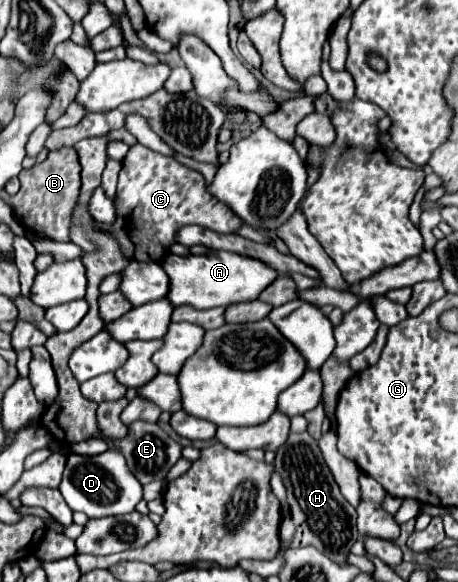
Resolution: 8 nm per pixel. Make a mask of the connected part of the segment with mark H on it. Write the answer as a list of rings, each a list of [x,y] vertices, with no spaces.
[[[290,434],[290,438],[276,450],[276,472],[282,476],[282,482],[286,486],[288,492],[288,504],[292,510],[292,522],[296,526],[296,536],[292,542],[292,548],[296,546],[316,546],[322,554],[328,554],[328,558],[332,558],[336,564],[340,566],[348,566],[348,554],[354,546],[354,542],[358,540],[358,528],[356,528],[356,510],[354,506],[340,494],[328,466],[324,464],[322,452],[316,444],[316,440],[308,434]]]

